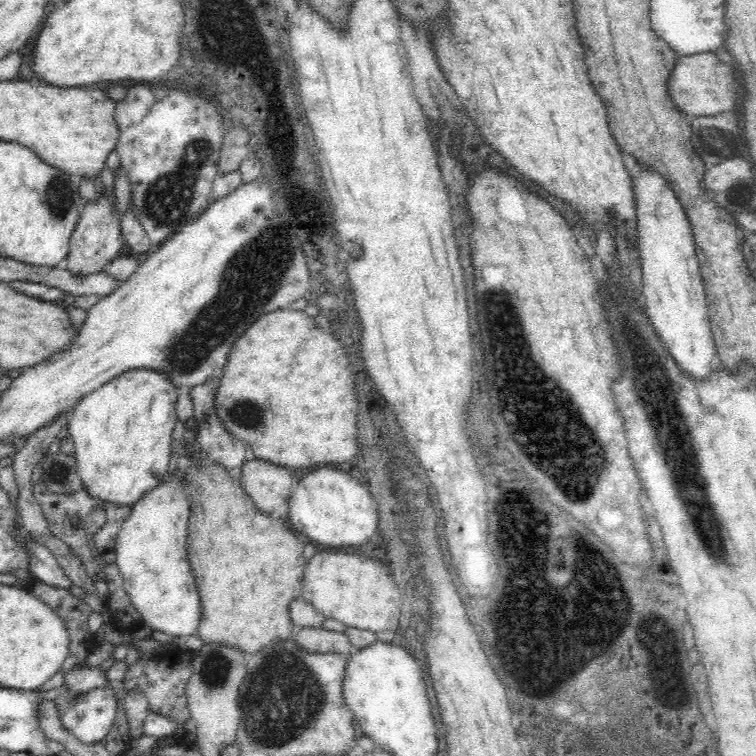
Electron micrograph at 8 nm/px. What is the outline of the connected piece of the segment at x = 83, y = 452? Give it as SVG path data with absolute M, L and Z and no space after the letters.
M140 368L110 379L78 401L70 412L67 429L73 440L76 472L90 496L131 508L145 492L156 488L166 478L171 454L171 434L177 418L177 392L178 388L166 374Z

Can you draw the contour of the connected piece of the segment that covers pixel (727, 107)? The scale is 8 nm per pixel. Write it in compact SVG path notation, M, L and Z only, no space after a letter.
M721 53L680 54L668 78L669 96L679 111L685 114L688 122L698 116L715 116L722 112L734 113L740 100L734 70L730 60Z

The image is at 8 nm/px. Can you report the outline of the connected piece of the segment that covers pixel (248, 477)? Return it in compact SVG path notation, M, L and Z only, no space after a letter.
M248 455L240 471L243 489L264 514L288 502L294 488L293 470Z

